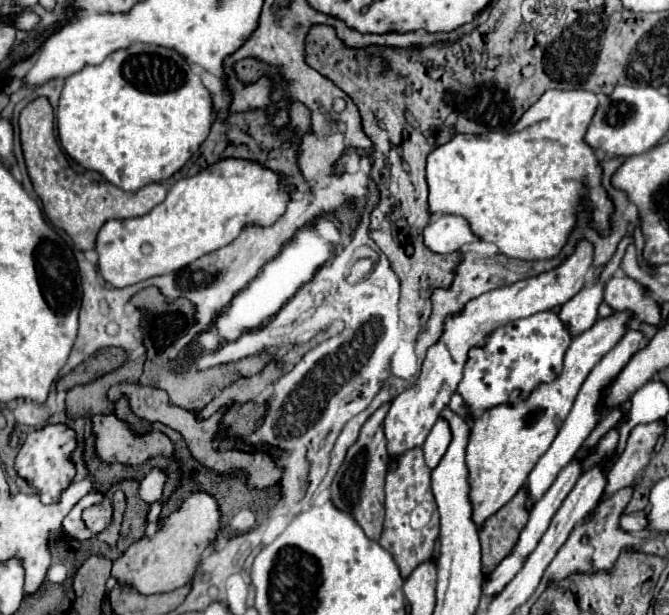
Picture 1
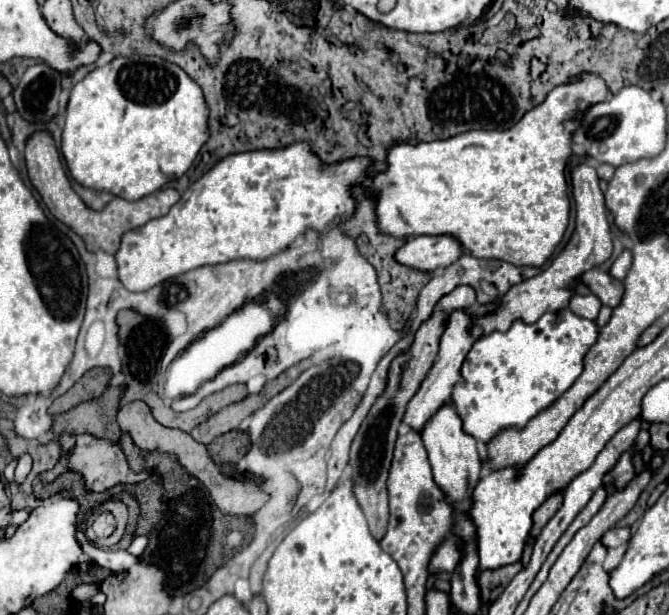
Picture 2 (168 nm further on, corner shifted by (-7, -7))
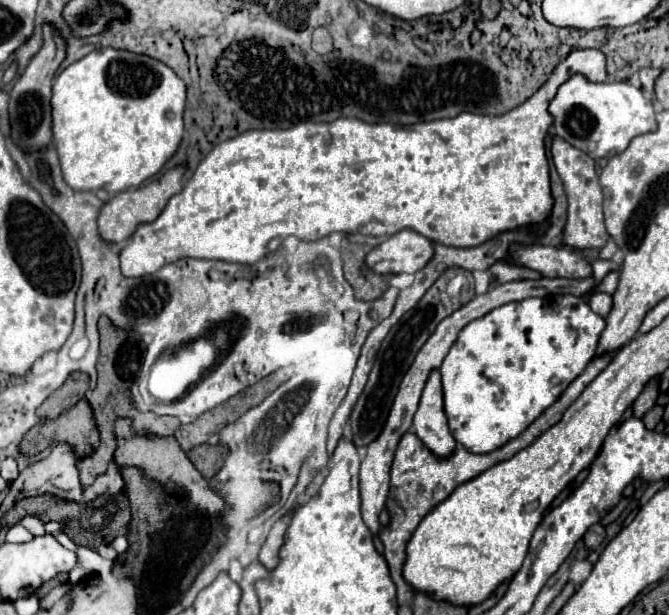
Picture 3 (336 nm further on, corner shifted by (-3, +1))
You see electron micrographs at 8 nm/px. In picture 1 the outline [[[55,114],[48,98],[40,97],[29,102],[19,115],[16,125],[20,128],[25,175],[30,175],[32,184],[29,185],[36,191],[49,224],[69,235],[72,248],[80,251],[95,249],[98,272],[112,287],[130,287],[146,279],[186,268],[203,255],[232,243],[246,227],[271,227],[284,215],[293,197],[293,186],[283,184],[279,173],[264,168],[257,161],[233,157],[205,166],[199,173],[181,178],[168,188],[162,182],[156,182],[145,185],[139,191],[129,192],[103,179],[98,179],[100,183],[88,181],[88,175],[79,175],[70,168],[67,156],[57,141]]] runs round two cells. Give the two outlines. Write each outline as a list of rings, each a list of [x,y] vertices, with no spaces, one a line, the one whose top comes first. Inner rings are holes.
[[[40,97],[27,104],[20,113],[17,127],[20,128],[20,143],[25,161],[25,175],[30,175],[29,184],[34,188],[42,206],[43,214],[53,228],[60,228],[71,238],[72,248],[80,251],[94,250],[97,233],[107,221],[124,220],[147,215],[162,203],[168,188],[162,182],[150,183],[139,191],[124,191],[103,179],[100,183],[88,181],[88,175],[75,173],[67,161],[56,136],[56,112],[48,98]]]
[[[237,158],[221,159],[192,177],[181,178],[168,187],[162,203],[156,205],[147,215],[124,220],[107,221],[97,233],[95,251],[98,255],[98,272],[112,287],[122,289],[186,268],[207,253],[213,253],[229,245],[246,227],[271,227],[286,212],[293,197],[293,186],[283,184],[283,178],[276,171],[264,168],[257,161]]]

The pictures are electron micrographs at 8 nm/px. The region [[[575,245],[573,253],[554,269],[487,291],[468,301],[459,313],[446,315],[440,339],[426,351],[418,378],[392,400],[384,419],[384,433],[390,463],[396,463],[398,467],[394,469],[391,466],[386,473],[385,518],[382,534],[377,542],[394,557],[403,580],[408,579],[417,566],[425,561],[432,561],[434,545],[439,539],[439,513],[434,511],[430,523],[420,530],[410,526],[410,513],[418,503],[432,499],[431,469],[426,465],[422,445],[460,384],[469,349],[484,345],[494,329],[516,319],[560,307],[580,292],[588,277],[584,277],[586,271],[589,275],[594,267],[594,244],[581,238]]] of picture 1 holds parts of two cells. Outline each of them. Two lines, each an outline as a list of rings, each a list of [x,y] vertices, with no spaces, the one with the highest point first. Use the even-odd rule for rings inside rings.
[[[581,238],[575,245],[573,253],[554,269],[487,291],[468,301],[459,313],[446,315],[440,339],[426,351],[418,378],[392,400],[384,419],[384,433],[390,458],[397,457],[408,449],[421,447],[425,443],[430,430],[440,418],[440,413],[450,403],[457,385],[460,384],[471,347],[484,345],[494,329],[516,319],[560,307],[580,292],[588,277],[584,277],[586,271],[589,275],[594,267],[594,244],[586,238]]]
[[[421,447],[408,449],[397,457],[390,458],[390,463],[398,465],[396,469],[391,466],[385,477],[385,518],[383,530],[378,540],[378,544],[386,549],[399,568],[400,576],[403,580],[408,579],[412,570],[422,565],[425,561],[432,561],[434,545],[439,539],[439,513],[434,511],[430,523],[420,530],[412,529],[410,526],[410,513],[412,509],[426,501],[432,499],[431,489],[431,469],[426,465],[424,453]]]

